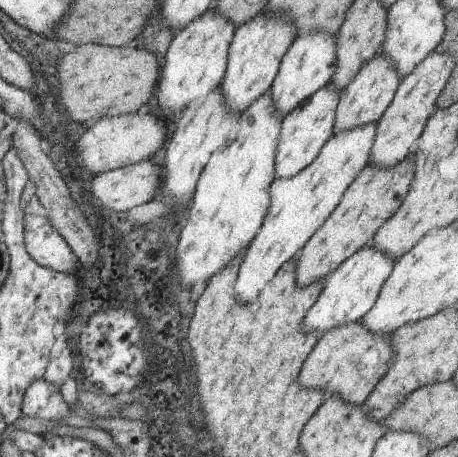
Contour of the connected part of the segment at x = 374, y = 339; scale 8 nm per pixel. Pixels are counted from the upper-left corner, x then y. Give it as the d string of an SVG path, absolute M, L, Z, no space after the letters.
M359 319L341 327L333 327L318 340L318 345L304 363L299 381L303 387L327 389L327 399L339 393L349 403L362 405L391 371L394 363L395 345L392 335L375 333Z

